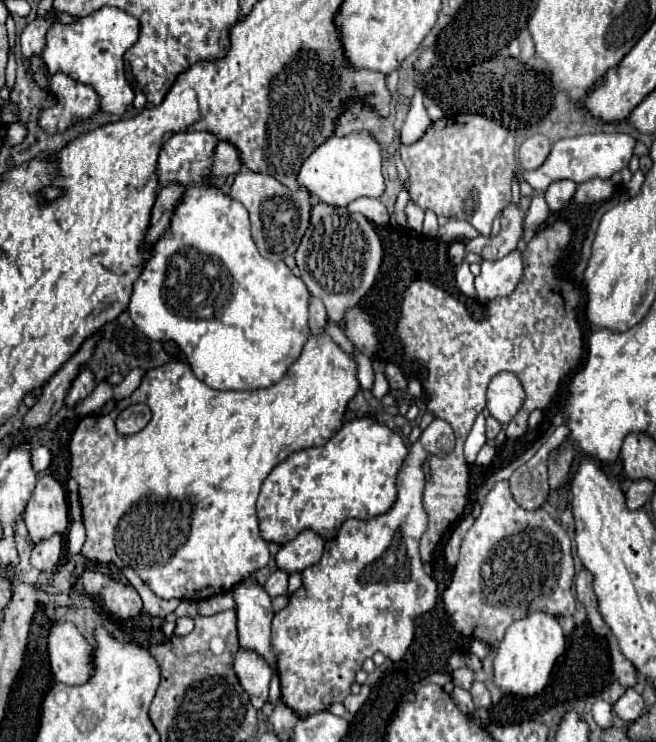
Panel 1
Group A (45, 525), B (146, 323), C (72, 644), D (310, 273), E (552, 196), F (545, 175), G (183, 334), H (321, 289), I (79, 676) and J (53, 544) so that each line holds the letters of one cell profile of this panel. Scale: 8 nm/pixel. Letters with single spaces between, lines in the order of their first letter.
A
B G
C I
D H
E
F
J

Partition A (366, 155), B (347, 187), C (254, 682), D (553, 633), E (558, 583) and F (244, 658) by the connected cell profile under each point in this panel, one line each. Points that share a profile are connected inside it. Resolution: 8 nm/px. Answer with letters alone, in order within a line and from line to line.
A B
C F
D
E

